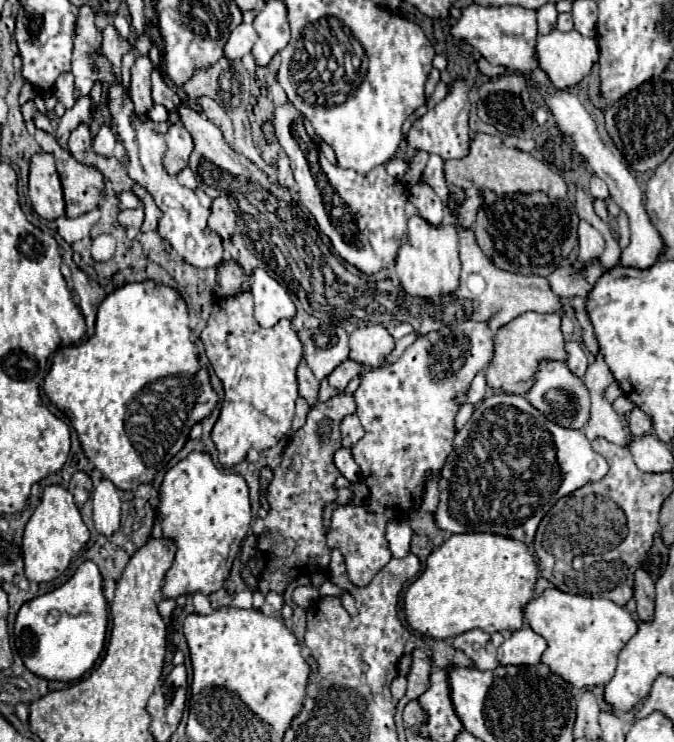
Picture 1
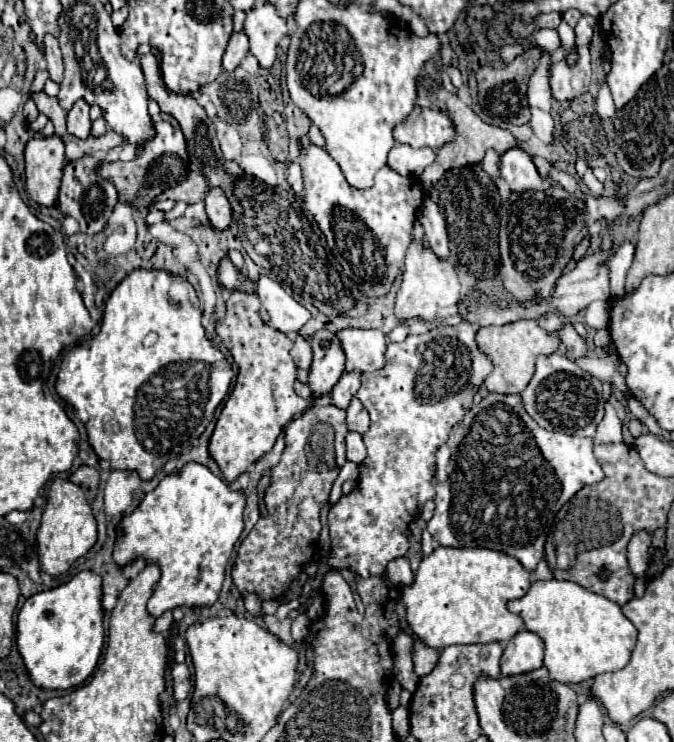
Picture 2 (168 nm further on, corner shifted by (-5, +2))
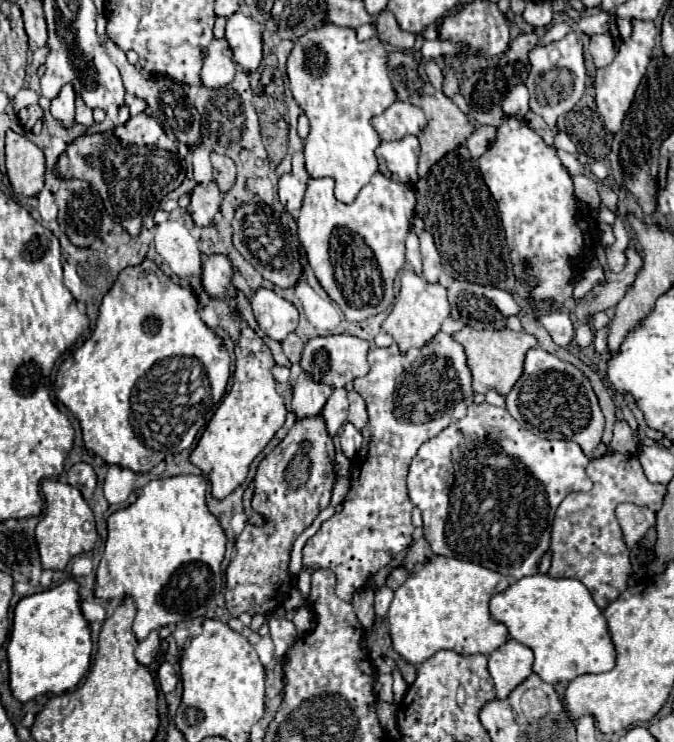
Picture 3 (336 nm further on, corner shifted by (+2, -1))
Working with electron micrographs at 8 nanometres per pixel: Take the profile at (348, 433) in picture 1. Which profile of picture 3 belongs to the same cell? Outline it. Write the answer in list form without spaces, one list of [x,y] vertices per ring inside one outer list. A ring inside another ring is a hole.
[[[347,385],[347,397],[349,397],[349,423],[353,423],[357,429],[363,429],[367,425],[367,409],[365,401],[359,393],[353,391],[351,385]]]

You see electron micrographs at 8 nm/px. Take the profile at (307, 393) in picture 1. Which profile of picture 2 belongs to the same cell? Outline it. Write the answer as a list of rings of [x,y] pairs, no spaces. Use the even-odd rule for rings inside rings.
[[[298,336],[294,340],[294,348],[292,348],[292,360],[296,362],[298,368],[304,368],[304,370],[310,370],[310,364],[312,364],[312,350],[310,350],[310,344]]]

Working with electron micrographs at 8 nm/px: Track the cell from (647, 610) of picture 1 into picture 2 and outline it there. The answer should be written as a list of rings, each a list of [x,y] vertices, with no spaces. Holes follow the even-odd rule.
[[[634,534],[628,546],[628,564],[636,578],[648,584],[648,548],[650,548],[650,534]]]

